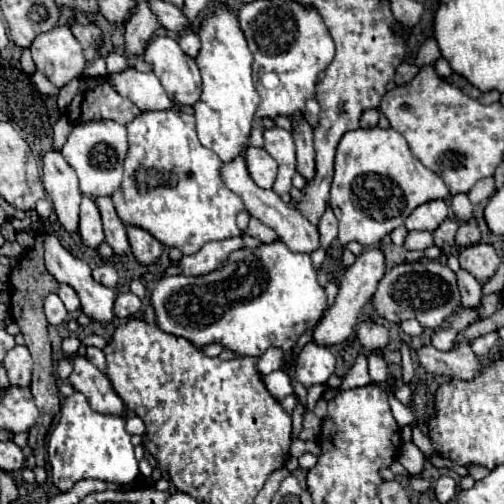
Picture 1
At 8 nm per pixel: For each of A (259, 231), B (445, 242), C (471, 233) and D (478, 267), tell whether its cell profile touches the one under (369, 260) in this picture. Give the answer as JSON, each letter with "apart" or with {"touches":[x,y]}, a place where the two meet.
{"A":"apart","B":"apart","C":"apart","D":"apart"}

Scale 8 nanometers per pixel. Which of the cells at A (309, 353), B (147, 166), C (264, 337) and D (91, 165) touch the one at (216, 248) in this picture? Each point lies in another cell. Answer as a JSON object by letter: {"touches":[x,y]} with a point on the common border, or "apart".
{"A":"apart","B":{"touches":[212,241]},"C":{"touches":[214,269]},"D":"apart"}

